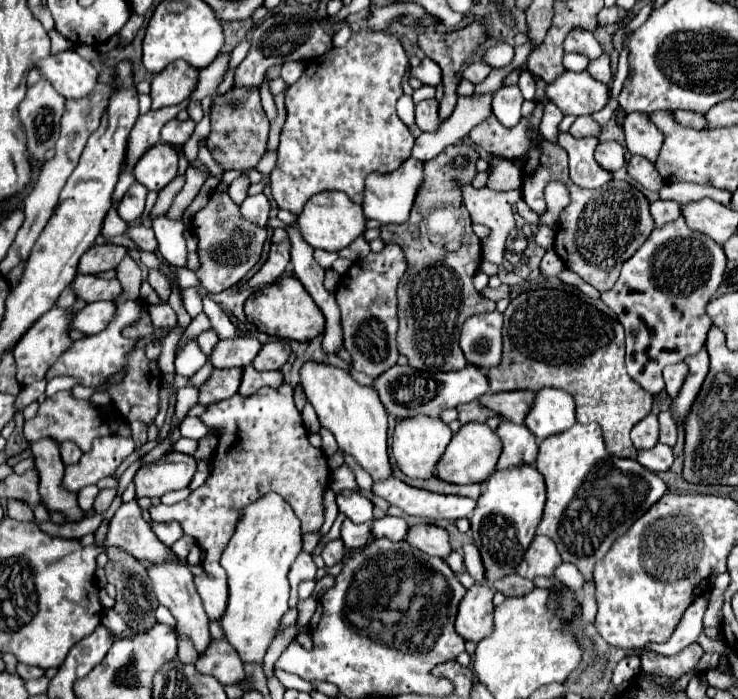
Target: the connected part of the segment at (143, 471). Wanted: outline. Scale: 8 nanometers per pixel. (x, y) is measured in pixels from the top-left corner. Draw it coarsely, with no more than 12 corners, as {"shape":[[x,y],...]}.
{"shape":[[167,452],[143,464],[133,482],[137,498],[187,488],[197,460]]}

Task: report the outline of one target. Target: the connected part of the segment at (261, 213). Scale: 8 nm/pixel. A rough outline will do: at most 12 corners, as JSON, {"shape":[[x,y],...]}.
{"shape":[[265,194],[245,198],[241,216],[265,228],[271,204]]}

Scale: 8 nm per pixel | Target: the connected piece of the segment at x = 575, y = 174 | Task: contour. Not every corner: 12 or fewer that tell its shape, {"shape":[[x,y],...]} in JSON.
{"shape":[[559,132],[569,177],[596,189],[613,178],[593,158],[597,138],[577,140]]}

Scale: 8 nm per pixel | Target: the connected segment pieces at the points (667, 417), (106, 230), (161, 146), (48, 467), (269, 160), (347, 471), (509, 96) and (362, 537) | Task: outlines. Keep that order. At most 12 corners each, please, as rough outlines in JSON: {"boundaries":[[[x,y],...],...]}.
{"boundaries":[[[671,412],[659,414],[659,442],[673,448],[677,424]],[[117,208],[109,210],[103,224],[103,236],[125,232],[125,222]],[[159,142],[139,158],[133,176],[159,192],[177,176],[177,150]],[[53,438],[31,442],[39,492],[47,510],[69,522],[85,514],[63,490],[65,464]],[[277,151],[266,152],[256,169],[269,176],[275,167]],[[347,464],[331,472],[331,490],[359,490]],[[503,86],[493,94],[493,114],[503,126],[521,120],[519,86]],[[345,518],[341,540],[347,548],[365,546],[371,524],[355,524]]]}

